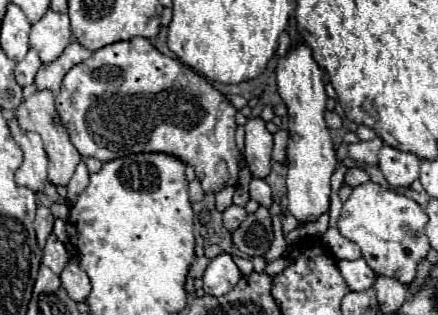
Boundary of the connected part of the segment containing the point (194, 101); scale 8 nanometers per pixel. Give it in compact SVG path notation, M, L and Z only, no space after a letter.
M147 38L113 42L111 46L95 50L81 64L75 64L63 78L55 108L73 146L83 158L109 162L139 152L163 152L193 166L205 194L219 192L225 186L237 186L241 154L235 146L235 106L189 66L161 54Z

